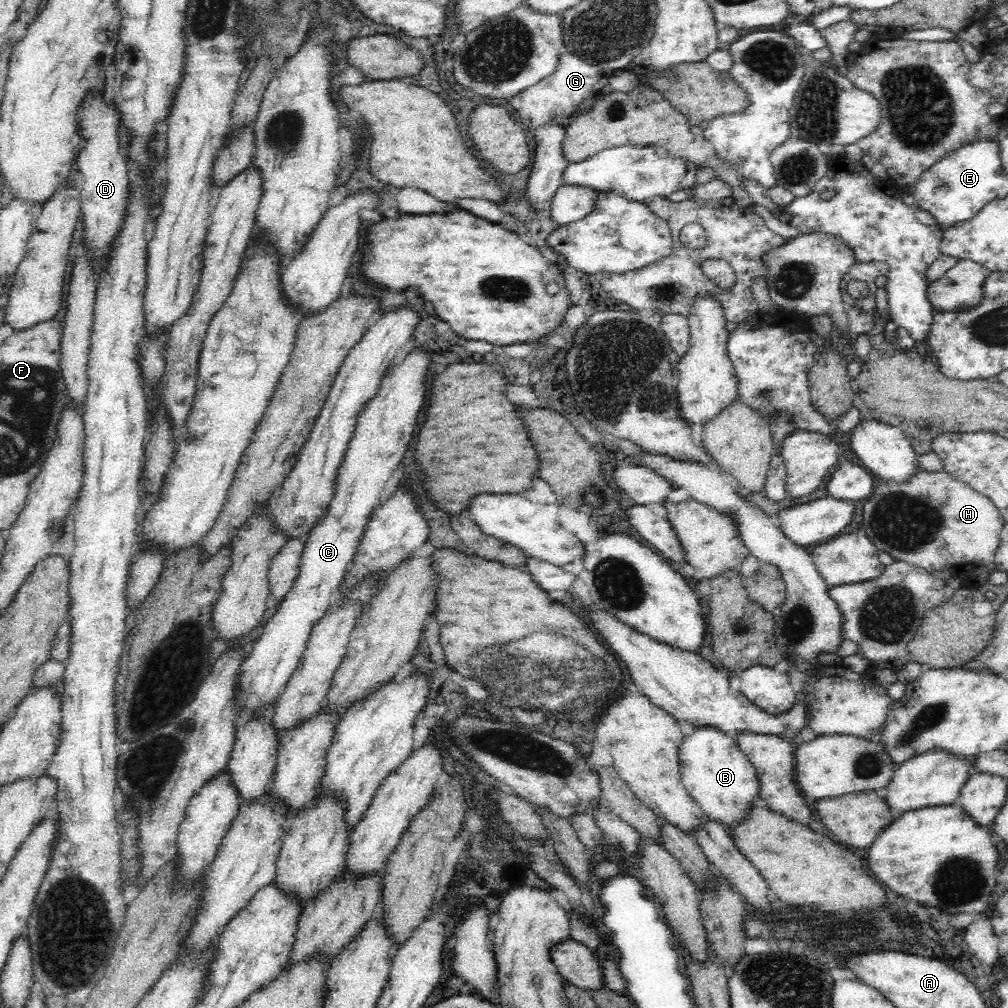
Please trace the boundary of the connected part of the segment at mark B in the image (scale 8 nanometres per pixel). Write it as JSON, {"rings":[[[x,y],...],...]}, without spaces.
{"rings":[[[696,727],[680,744],[680,772],[685,789],[710,821],[722,825],[728,832],[748,821],[749,815],[760,803],[760,779],[752,761],[740,750],[735,736],[728,736],[716,728]]]}

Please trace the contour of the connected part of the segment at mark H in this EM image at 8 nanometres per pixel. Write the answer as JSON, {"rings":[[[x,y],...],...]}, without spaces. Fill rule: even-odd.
{"rings":[[[922,468],[912,481],[904,482],[902,484],[892,484],[892,481],[886,481],[878,479],[877,482],[878,488],[876,488],[876,492],[872,492],[870,498],[868,498],[868,502],[864,504],[864,512],[862,512],[862,516],[864,516],[864,522],[862,522],[862,526],[866,526],[864,530],[866,530],[866,534],[870,536],[870,540],[878,547],[879,551],[887,552],[892,555],[898,561],[904,561],[912,566],[922,567],[926,569],[928,572],[932,572],[936,577],[941,580],[960,580],[961,587],[967,587],[971,591],[971,588],[978,588],[986,583],[986,579],[988,574],[996,570],[995,564],[993,564],[993,558],[995,557],[996,550],[1000,546],[1000,536],[1002,534],[1002,528],[1004,528],[1005,520],[1002,518],[998,507],[992,502],[992,499],[988,498],[988,496],[984,495],[983,492],[978,492],[976,489],[970,487],[970,485],[956,480],[950,474],[946,472],[926,472]]]}

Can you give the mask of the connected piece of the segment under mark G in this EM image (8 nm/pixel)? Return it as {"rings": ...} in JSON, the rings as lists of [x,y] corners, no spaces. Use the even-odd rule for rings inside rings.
{"rings":[[[565,52],[560,56],[558,68],[540,82],[524,88],[522,92],[508,98],[509,103],[518,112],[524,126],[537,127],[539,124],[555,121],[567,125],[575,116],[586,112],[595,98],[608,94],[612,87],[608,84],[611,72],[599,66],[588,64],[575,54]]]}

